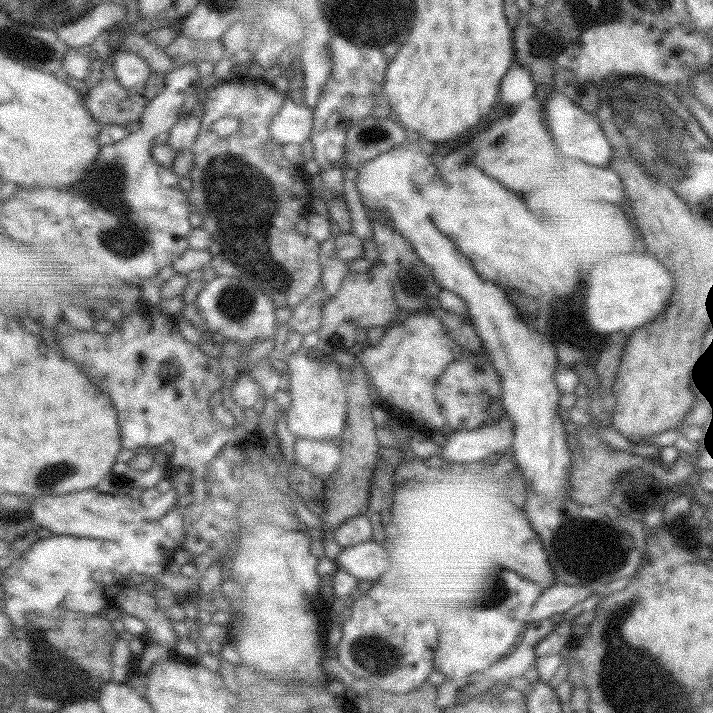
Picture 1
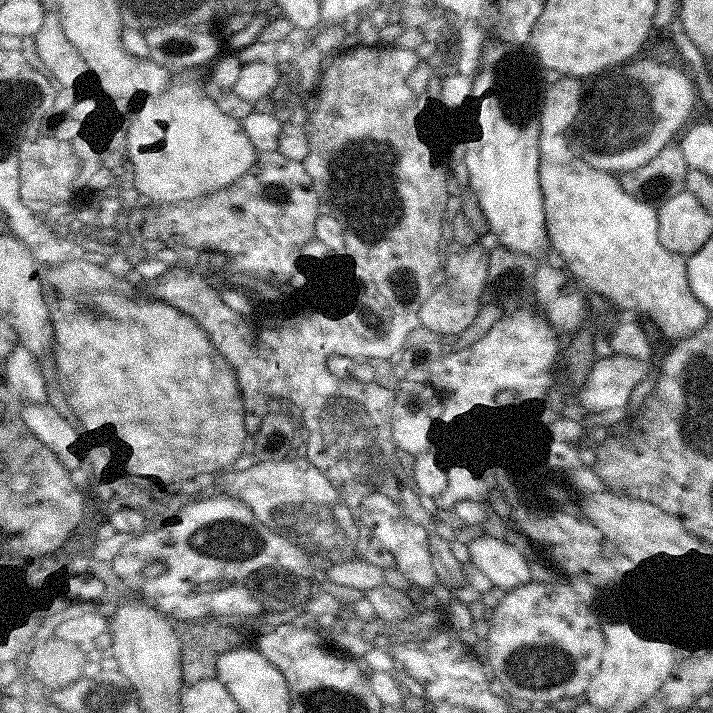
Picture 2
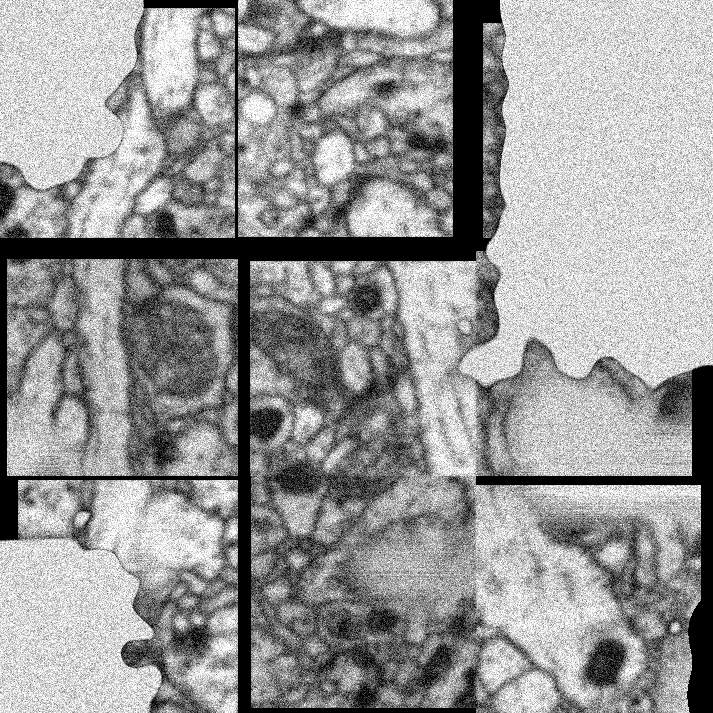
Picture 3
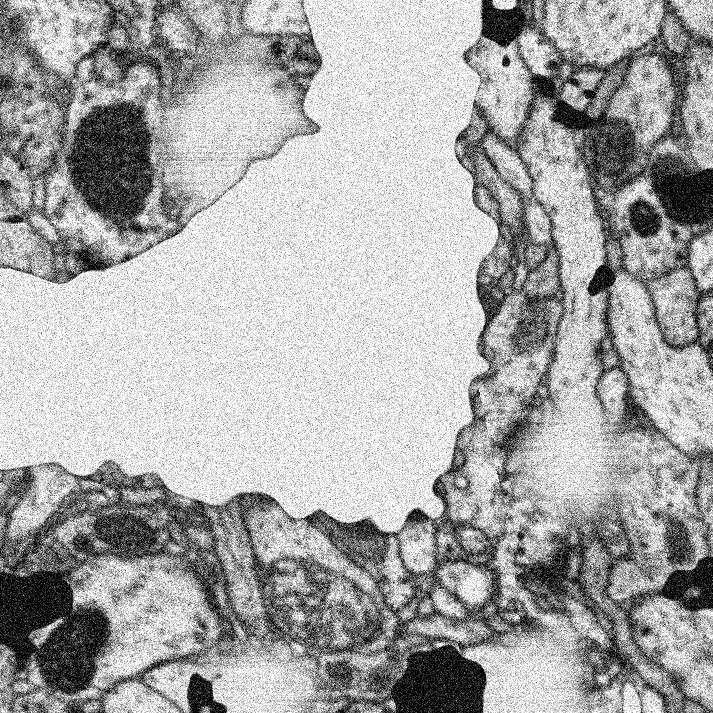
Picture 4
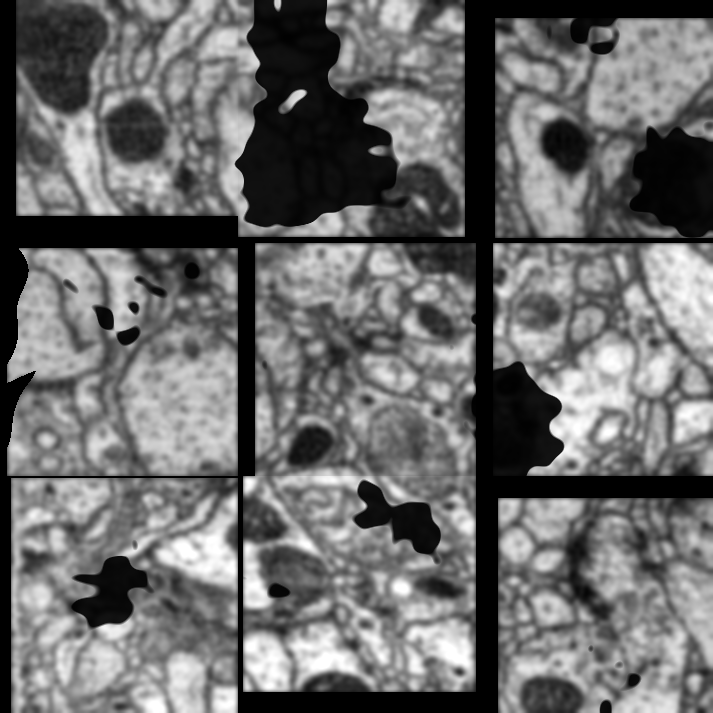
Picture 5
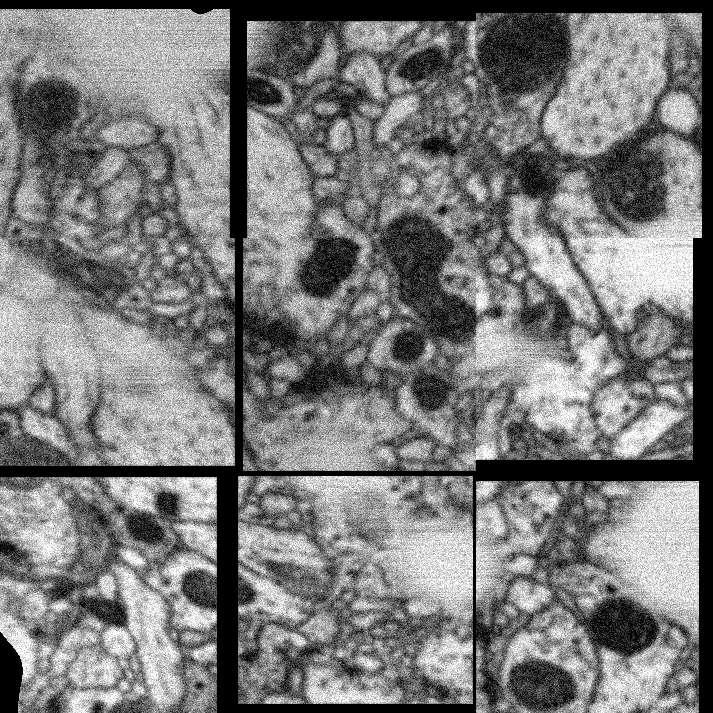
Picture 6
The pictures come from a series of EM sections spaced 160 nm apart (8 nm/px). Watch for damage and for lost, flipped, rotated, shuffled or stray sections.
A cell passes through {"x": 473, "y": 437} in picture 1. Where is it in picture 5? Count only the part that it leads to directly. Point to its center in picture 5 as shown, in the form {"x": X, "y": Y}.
{"x": 693, "y": 418}

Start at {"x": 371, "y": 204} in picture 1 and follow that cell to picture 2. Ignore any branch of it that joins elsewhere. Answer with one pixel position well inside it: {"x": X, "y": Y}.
{"x": 616, "y": 243}

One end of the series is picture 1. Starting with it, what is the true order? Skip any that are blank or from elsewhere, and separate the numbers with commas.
1, 6, 2, 5, 4, 3

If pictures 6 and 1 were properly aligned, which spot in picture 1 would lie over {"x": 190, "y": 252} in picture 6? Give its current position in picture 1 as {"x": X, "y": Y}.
{"x": 10, "y": 231}

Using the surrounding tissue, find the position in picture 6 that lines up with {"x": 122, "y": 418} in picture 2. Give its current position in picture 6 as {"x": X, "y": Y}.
{"x": 126, "y": 454}

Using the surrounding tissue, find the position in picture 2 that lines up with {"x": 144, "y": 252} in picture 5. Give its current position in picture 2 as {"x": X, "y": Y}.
{"x": 68, "y": 224}

